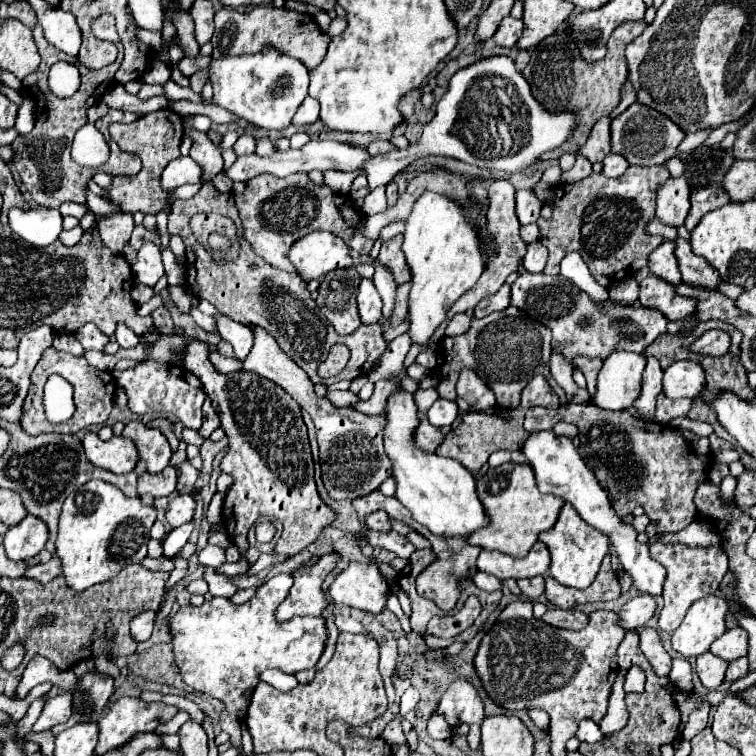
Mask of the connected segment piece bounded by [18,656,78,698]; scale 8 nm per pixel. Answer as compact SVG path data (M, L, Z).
M36 656L28 662L24 670L20 686L18 686L18 698L24 698L34 686L45 682L50 682L58 688L72 690L78 678L73 670L58 670L48 658Z

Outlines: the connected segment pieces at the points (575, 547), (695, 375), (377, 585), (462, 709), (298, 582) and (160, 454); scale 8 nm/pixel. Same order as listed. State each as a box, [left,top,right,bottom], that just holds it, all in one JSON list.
[[540,502,608,588],[662,360,706,400],[328,562,390,614],[434,676,484,750],[276,552,340,622],[122,422,172,472]]

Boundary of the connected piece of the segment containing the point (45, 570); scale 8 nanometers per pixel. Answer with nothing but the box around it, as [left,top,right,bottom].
[24,556,62,584]

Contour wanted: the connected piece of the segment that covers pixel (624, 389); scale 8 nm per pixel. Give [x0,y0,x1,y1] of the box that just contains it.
[596,352,646,410]

